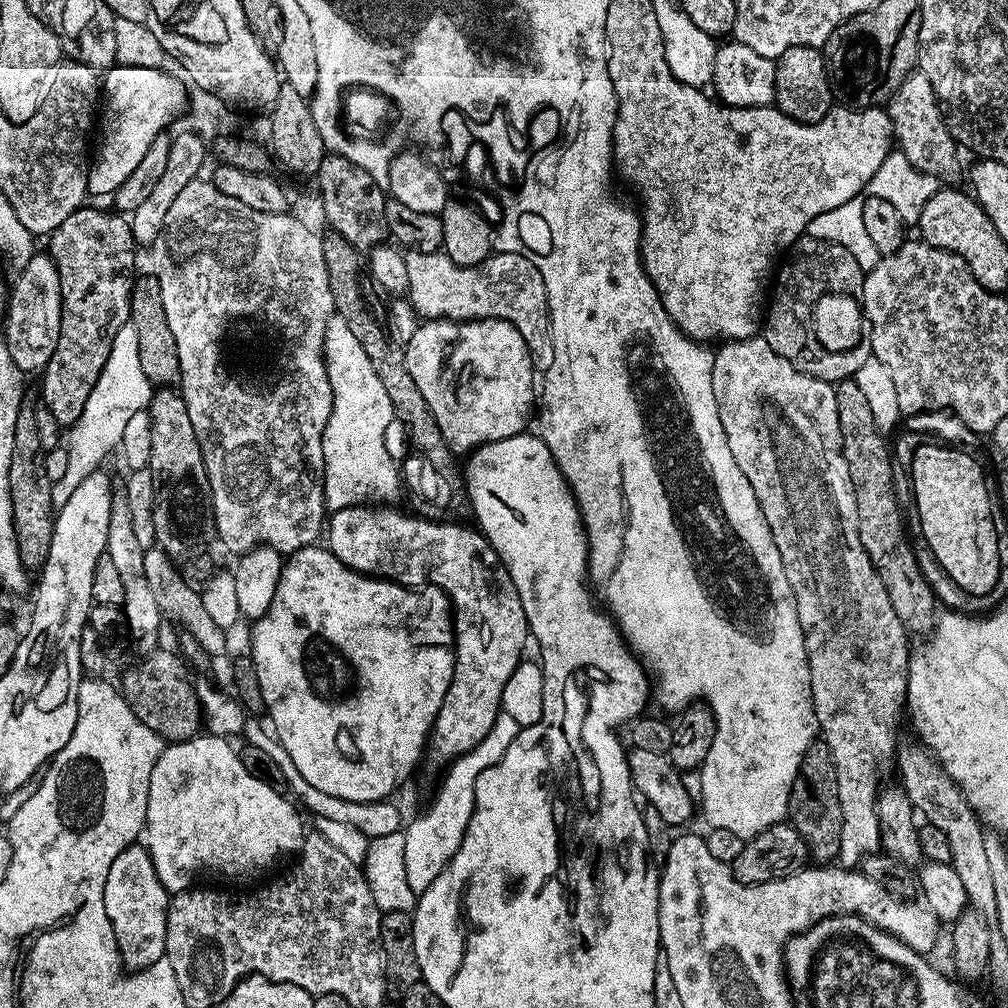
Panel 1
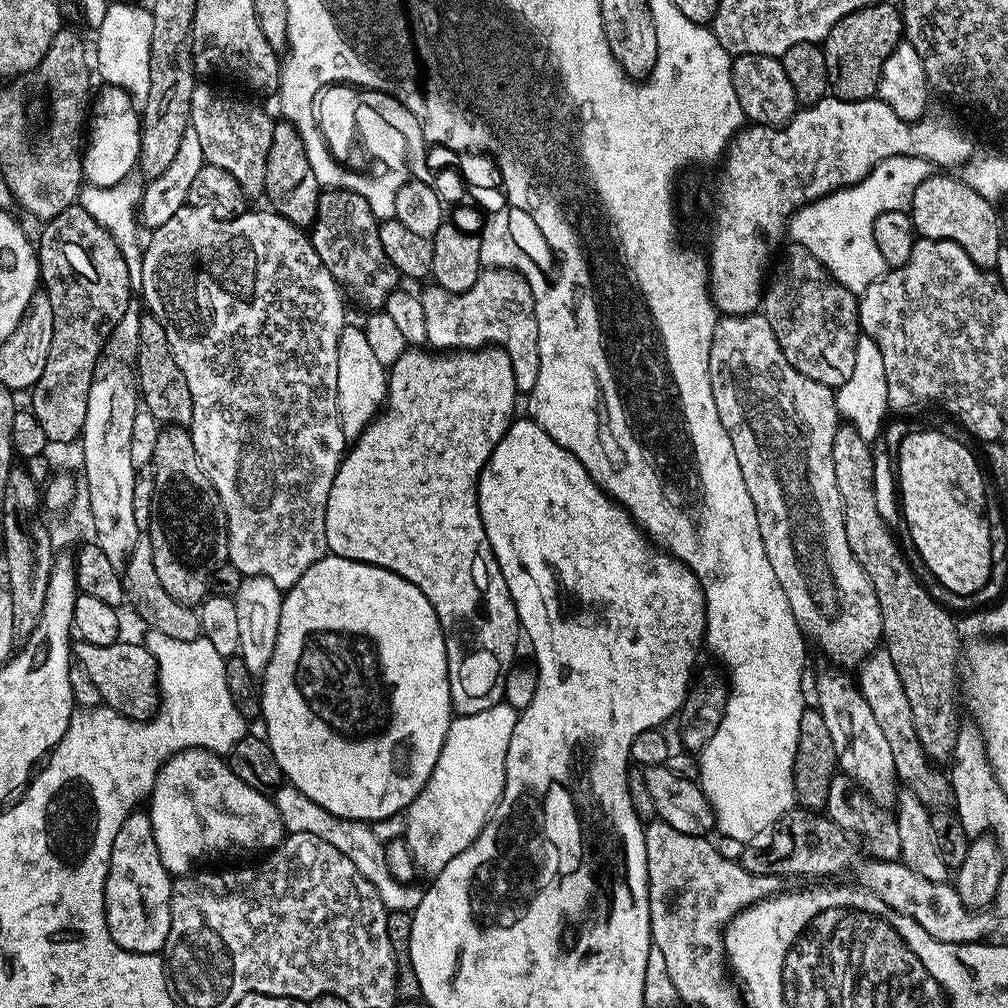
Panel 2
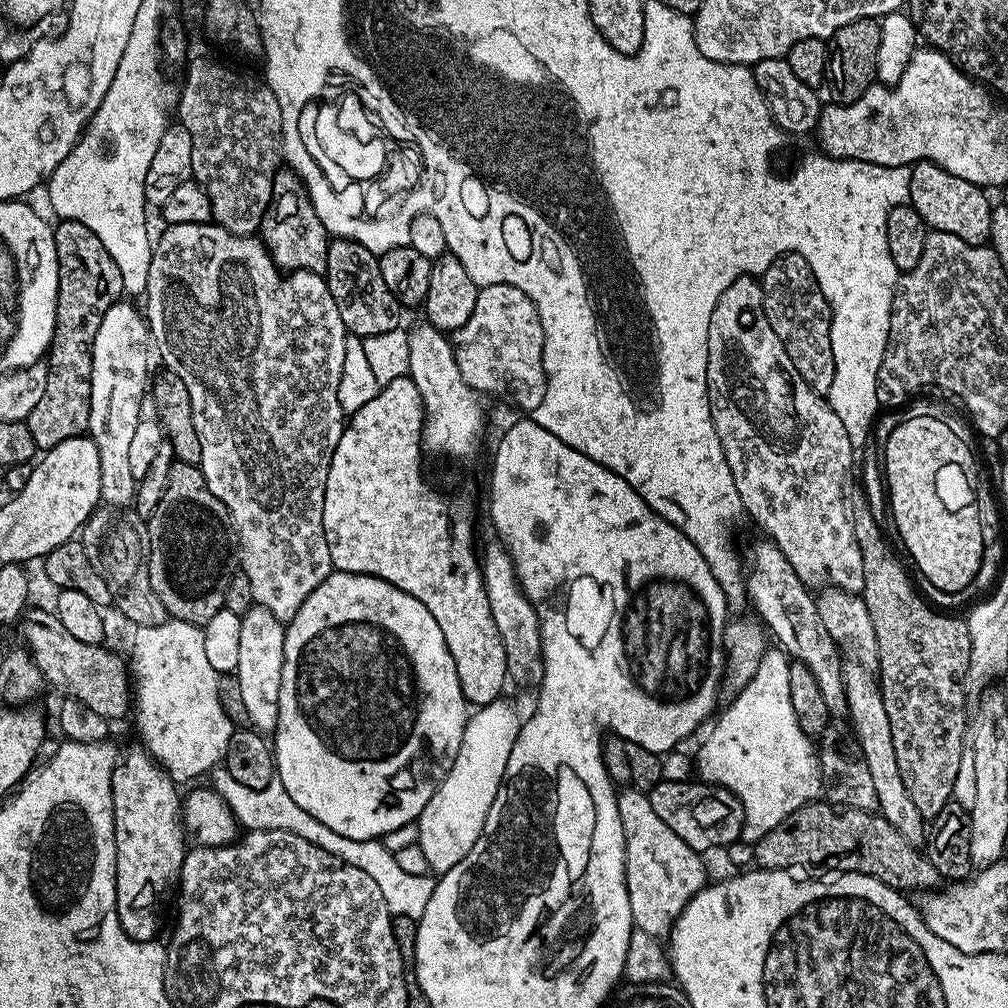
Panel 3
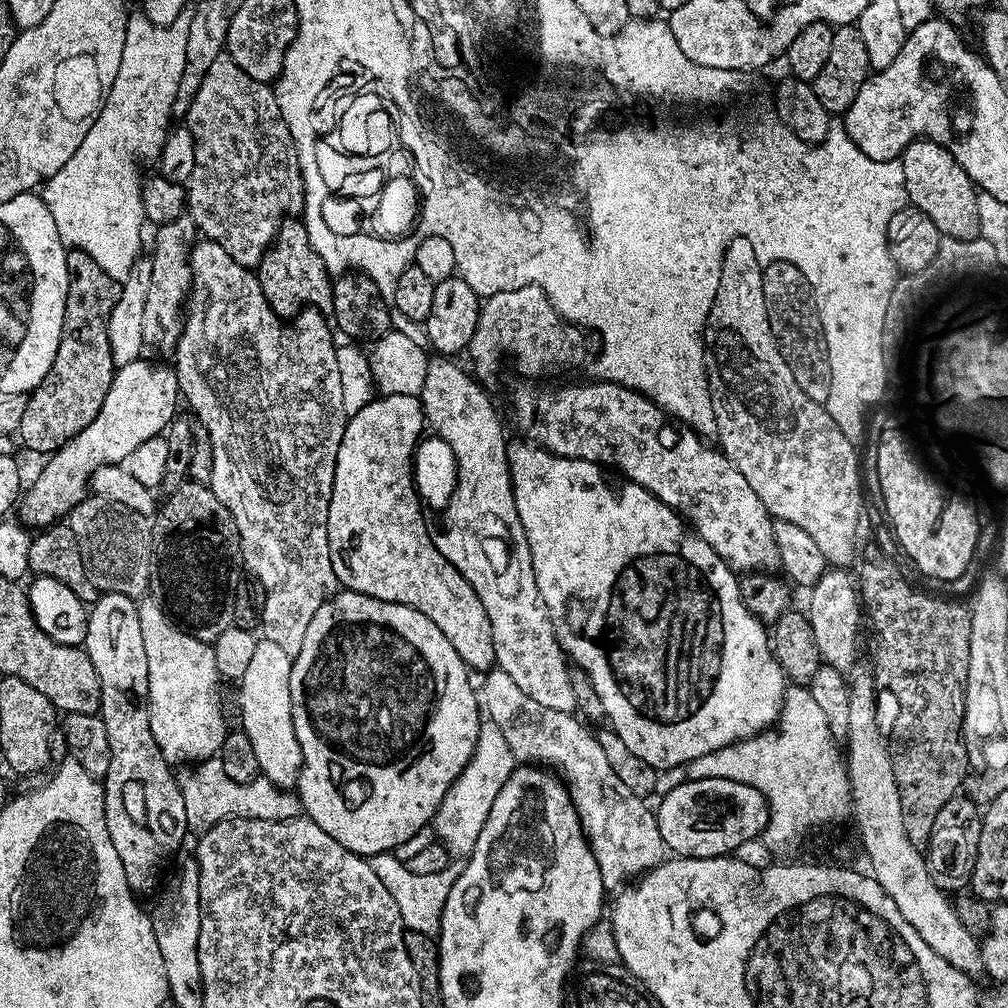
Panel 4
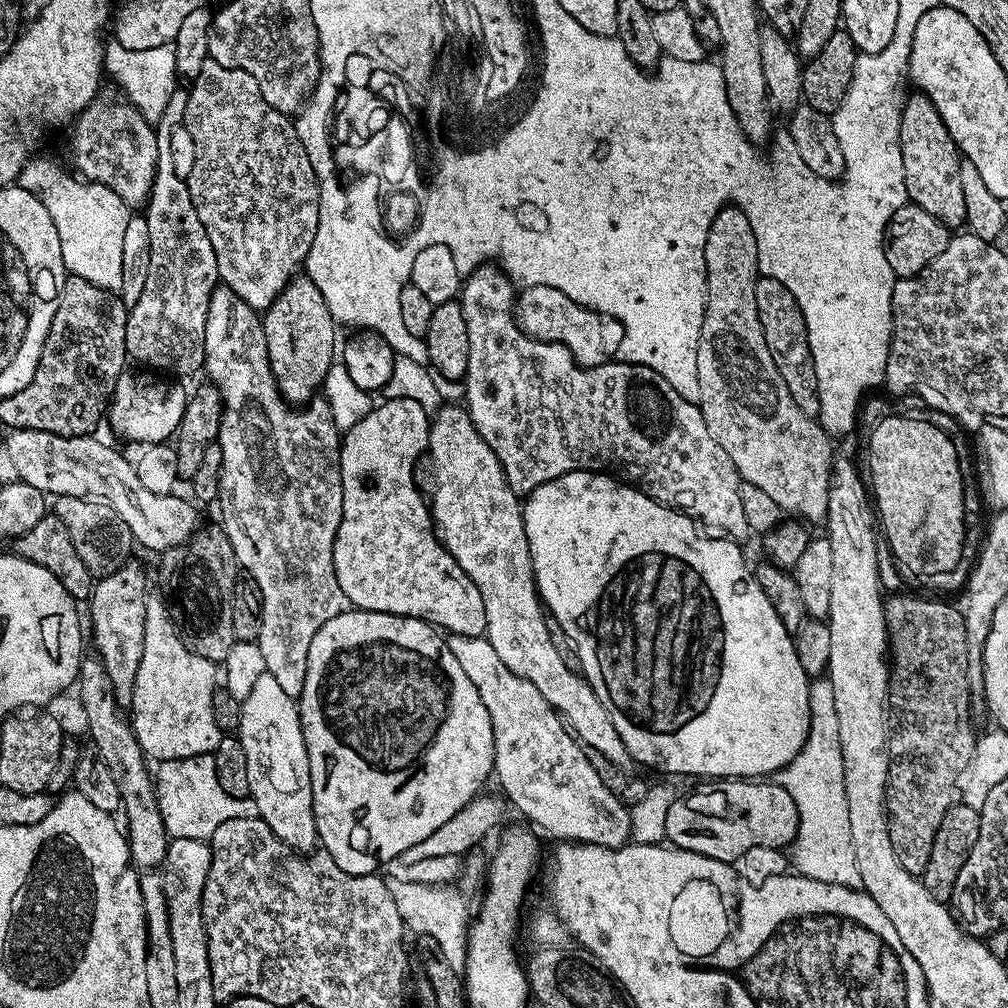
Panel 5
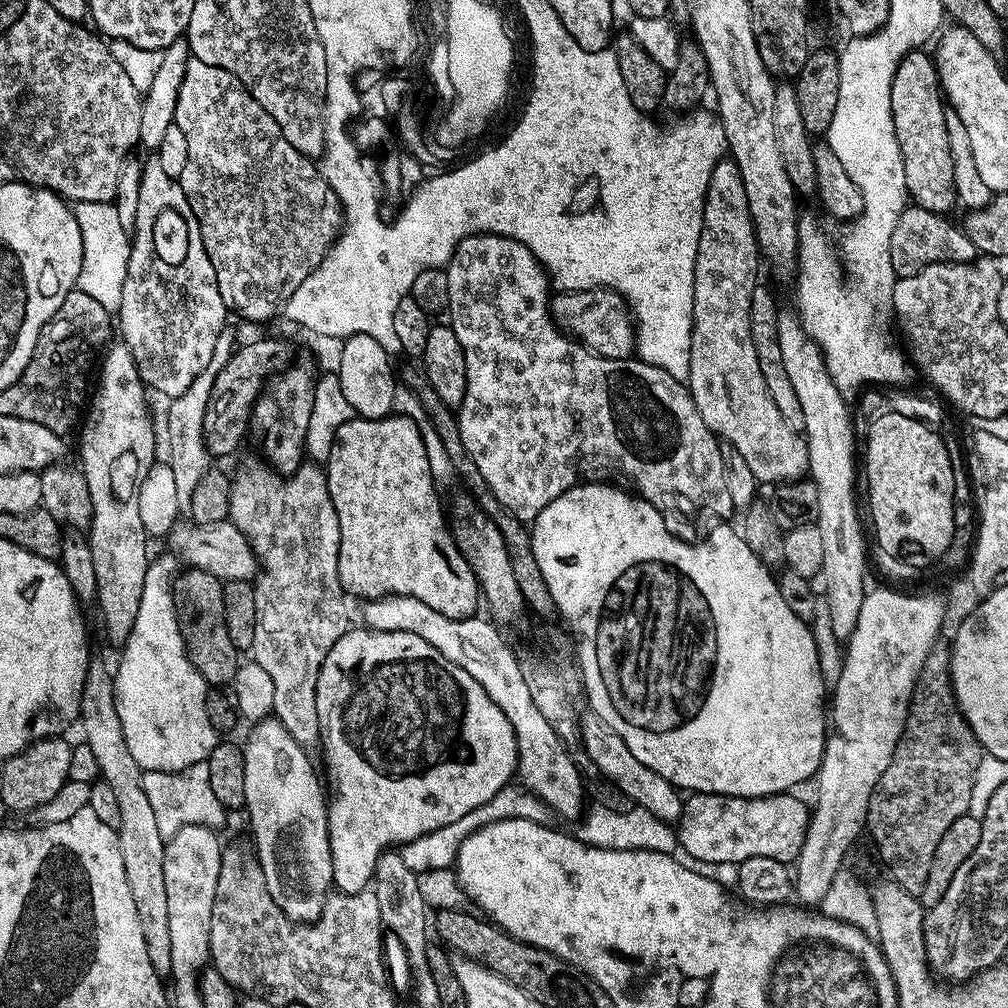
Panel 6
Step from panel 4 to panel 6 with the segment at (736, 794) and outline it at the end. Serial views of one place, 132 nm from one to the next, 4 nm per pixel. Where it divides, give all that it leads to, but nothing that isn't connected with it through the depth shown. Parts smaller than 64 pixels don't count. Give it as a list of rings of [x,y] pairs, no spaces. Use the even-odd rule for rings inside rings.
[[[693,792],[683,801],[678,817],[678,825],[675,829],[676,838],[679,847],[684,848],[684,852],[688,856],[693,856],[696,860],[701,860],[704,864],[736,864],[736,866],[743,865],[745,860],[750,858],[774,858],[778,862],[791,865],[795,861],[796,855],[802,850],[802,842],[804,841],[804,835],[808,829],[808,817],[810,815],[809,805],[803,804],[798,797],[792,796],[796,794],[781,794],[778,796],[719,796],[718,794],[710,794],[709,792]]]

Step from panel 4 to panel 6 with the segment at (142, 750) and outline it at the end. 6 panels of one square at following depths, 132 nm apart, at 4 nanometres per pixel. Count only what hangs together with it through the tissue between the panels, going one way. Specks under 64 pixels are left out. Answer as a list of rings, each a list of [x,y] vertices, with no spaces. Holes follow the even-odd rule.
[[[123,342],[116,343],[103,353],[98,368],[100,385],[96,392],[94,388],[90,407],[79,429],[78,464],[86,478],[92,503],[92,522],[86,529],[86,539],[94,554],[94,578],[98,578],[96,604],[104,619],[105,634],[116,646],[122,646],[127,642],[130,630],[134,630],[134,618],[138,618],[142,586],[146,586],[146,570],[150,563],[150,537],[142,526],[142,514],[138,514],[138,490],[142,478],[146,478],[152,465],[157,463],[158,433],[148,413],[149,393],[138,372],[134,354]]]

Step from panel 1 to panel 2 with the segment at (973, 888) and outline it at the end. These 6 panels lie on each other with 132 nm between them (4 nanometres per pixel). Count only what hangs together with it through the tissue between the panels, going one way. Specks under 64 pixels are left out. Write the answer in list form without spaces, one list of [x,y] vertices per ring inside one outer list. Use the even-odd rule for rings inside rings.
[[[877,650],[865,658],[859,665],[858,687],[866,698],[878,727],[894,753],[896,779],[907,791],[910,791],[929,806],[944,806],[953,795],[949,777],[940,773],[935,763],[929,760],[922,750],[922,742],[918,742],[918,730],[914,730],[914,714],[910,710],[910,701],[906,698],[906,690],[902,688],[902,678],[898,678],[898,670],[894,670],[894,662],[890,662],[887,650]],[[946,803],[946,804],[944,804]],[[936,804],[936,805],[935,805]]]

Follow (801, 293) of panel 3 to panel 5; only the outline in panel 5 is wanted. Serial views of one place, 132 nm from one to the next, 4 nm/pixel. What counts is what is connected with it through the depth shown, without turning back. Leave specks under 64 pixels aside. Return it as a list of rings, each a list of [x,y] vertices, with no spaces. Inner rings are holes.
[[[760,276],[757,279],[756,301],[770,358],[774,358],[774,366],[778,366],[782,382],[786,382],[786,390],[790,390],[790,398],[794,398],[794,403],[798,406],[798,410],[802,410],[802,414],[813,418],[819,417],[818,378],[812,361],[811,348],[808,346],[807,326],[798,302],[790,294],[790,290],[782,286],[782,282],[769,276]]]

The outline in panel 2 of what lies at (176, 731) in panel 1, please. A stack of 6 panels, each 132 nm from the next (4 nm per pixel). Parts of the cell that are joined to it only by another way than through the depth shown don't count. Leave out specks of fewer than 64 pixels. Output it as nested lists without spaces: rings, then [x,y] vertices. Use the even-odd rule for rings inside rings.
[[[117,642],[110,646],[77,643],[74,648],[75,663],[86,668],[107,707],[129,720],[150,720],[156,715],[162,699],[156,660],[142,645],[124,643]]]

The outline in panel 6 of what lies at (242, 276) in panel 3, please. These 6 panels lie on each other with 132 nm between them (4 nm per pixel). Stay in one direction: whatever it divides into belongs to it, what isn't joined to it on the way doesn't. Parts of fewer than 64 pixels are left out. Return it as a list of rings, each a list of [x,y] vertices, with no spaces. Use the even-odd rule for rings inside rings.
[[[263,459],[248,460],[232,480],[228,520],[248,540],[256,556],[262,575],[255,581],[256,625],[254,642],[250,652],[254,662],[270,674],[274,682],[275,719],[280,721],[292,737],[306,750],[315,749],[320,743],[316,683],[326,654],[350,631],[348,603],[350,597],[338,578],[338,550],[340,527],[334,502],[328,493],[328,478],[325,469],[316,462],[301,463],[297,472],[285,478],[272,471]]]

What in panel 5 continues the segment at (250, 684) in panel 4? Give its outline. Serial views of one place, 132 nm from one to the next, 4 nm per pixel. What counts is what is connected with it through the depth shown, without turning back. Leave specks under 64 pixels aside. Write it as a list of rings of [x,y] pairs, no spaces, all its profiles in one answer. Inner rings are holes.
[[[272,676],[254,682],[254,690],[242,701],[238,739],[246,750],[246,774],[250,778],[248,796],[256,803],[256,816],[270,826],[283,844],[300,854],[317,847],[316,819],[312,809],[310,762],[304,745],[297,701]]]

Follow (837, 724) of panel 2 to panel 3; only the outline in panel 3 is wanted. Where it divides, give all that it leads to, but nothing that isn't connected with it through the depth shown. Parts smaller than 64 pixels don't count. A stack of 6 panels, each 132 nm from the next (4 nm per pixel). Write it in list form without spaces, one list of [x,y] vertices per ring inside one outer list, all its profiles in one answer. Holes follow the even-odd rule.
[[[767,538],[761,540],[746,552],[746,560],[752,563],[746,572],[746,594],[750,604],[756,607],[755,615],[762,621],[771,639],[793,661],[805,664],[814,674],[818,682],[818,690],[822,690],[822,698],[826,702],[829,713],[833,717],[843,717],[848,711],[846,702],[846,686],[844,685],[844,664],[840,660],[841,647],[826,630],[825,623],[818,614],[816,597],[809,585],[800,581],[794,574],[794,566],[786,562],[786,554],[778,550],[778,546]]]

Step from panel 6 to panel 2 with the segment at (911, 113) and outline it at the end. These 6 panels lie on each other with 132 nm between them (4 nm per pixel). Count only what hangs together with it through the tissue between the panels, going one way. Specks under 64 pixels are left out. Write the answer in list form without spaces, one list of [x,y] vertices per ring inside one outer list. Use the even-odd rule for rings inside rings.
[[[933,174],[926,178],[926,182],[922,182],[922,186],[918,186],[918,190],[914,190],[910,215],[912,224],[916,228],[917,237],[926,240],[949,240],[954,242],[958,246],[962,246],[962,250],[966,250],[966,254],[970,254],[970,258],[978,267],[992,270],[995,269],[998,262],[998,250],[1002,247],[1000,216],[996,213],[996,209],[998,208],[995,203],[982,198],[982,195],[978,194],[977,191],[970,190],[970,187],[957,179],[955,175]]]

